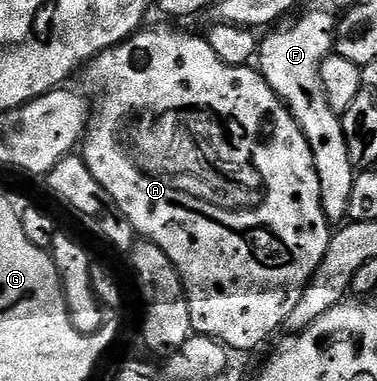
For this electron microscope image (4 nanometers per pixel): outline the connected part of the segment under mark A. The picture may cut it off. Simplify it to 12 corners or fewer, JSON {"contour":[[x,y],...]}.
{"contour":[[141,28],[86,70],[82,157],[256,350],[334,233],[251,65]]}

